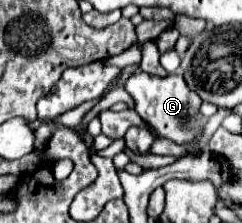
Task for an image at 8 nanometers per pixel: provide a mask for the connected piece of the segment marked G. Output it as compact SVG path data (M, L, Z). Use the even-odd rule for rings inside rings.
M135 70L125 82L125 90L133 96L135 110L145 122L149 122L149 126L153 128L153 132L157 132L159 138L169 138L177 144L183 144L195 140L201 134L201 98L185 84L179 74L169 74L161 78L143 70Z

